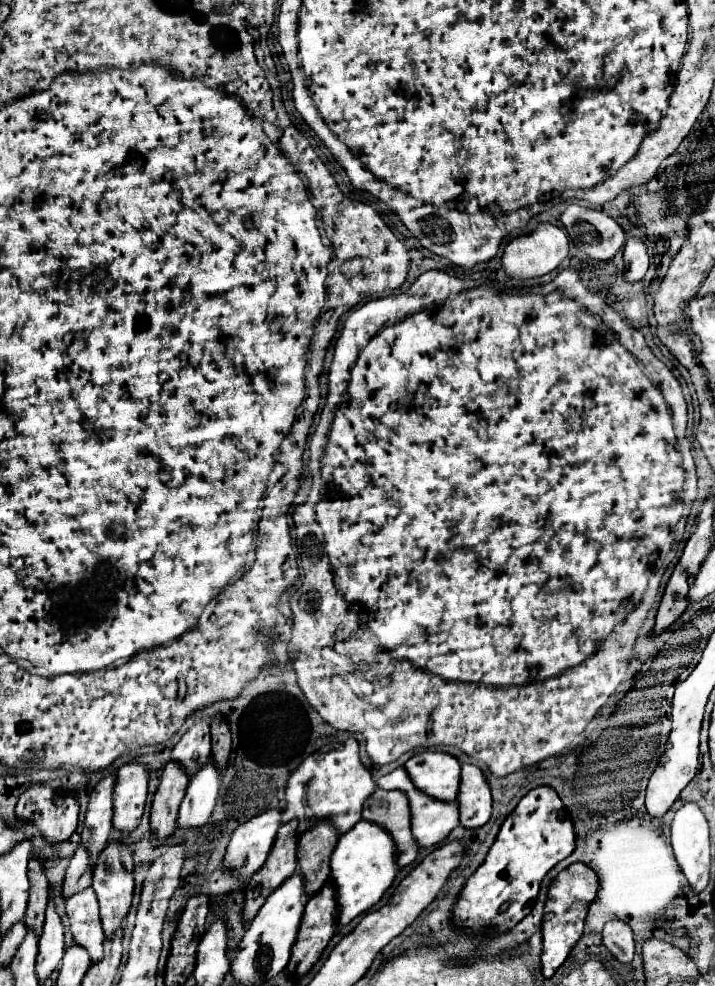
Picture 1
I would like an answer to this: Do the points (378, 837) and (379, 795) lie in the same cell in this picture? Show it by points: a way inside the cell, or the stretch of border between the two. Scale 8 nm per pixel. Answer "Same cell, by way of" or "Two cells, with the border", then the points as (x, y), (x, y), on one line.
Two cells, with the border (362, 819), (375, 822), (390, 832), (396, 843), (396, 850), (398, 850), (398, 866), (401, 867)

